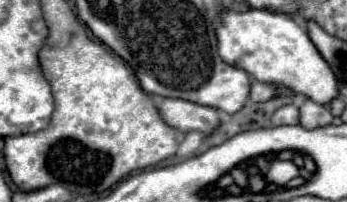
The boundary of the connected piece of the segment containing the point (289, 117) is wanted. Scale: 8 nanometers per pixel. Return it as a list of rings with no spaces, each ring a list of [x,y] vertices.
[[[288,104],[274,112],[272,126],[282,126],[282,124],[298,124],[298,108],[296,106]]]

